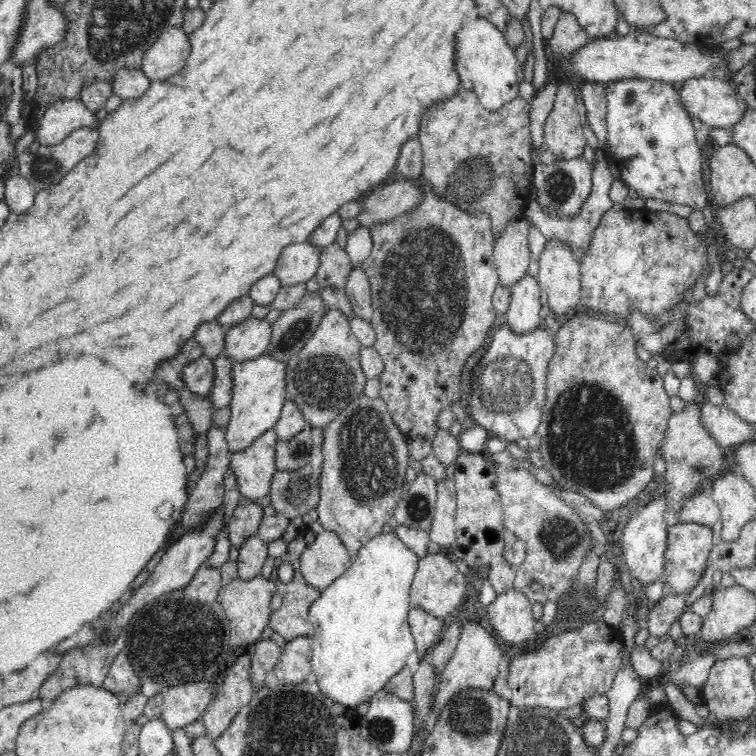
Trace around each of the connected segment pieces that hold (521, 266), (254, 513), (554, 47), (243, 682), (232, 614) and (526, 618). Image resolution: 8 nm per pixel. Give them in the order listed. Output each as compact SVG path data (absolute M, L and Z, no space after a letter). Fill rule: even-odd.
M526 217L509 221L504 232L496 238L493 259L502 286L510 289L521 277L528 275L531 258Z
M242 497L232 517L227 521L229 540L232 546L240 547L250 536L258 536L263 508L257 502Z
M562 11L546 47L550 50L550 56L564 62L570 54L577 52L577 49L584 48L588 39L587 32L576 21L576 17Z
M240 656L226 674L213 702L203 712L205 736L215 741L232 724L234 717L251 702L250 656Z
M256 576L252 580L237 578L222 586L219 592L219 602L229 622L232 644L246 646L246 644L254 644L262 638L264 628L269 625L272 614L270 603L276 593L275 583L271 579L265 580L261 576Z
M513 589L510 592L504 592L504 594L497 596L496 600L488 606L486 618L490 626L492 626L492 630L496 632L496 637L502 638L502 643L522 648L524 644L528 644L535 636L532 607L531 602L528 601L528 598L523 593Z

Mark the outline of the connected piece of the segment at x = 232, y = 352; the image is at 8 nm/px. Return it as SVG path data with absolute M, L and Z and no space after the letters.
M250 316L225 332L225 354L234 361L256 358L266 353L272 338L272 325L265 318Z

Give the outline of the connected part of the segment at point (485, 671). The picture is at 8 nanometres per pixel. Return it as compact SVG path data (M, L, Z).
M468 622L462 628L462 636L458 641L456 652L453 652L452 658L446 664L446 669L441 673L434 690L431 700L433 722L440 717L441 709L445 707L445 704L464 689L492 690L497 677L503 673L503 666L502 651L500 651L500 644L496 637L490 636L490 632L486 632L476 622Z

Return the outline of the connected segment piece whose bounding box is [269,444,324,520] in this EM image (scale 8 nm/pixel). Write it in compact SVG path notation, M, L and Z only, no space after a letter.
M313 444L306 466L289 472L278 471L273 476L269 496L278 514L292 520L317 508L323 461L321 449Z

